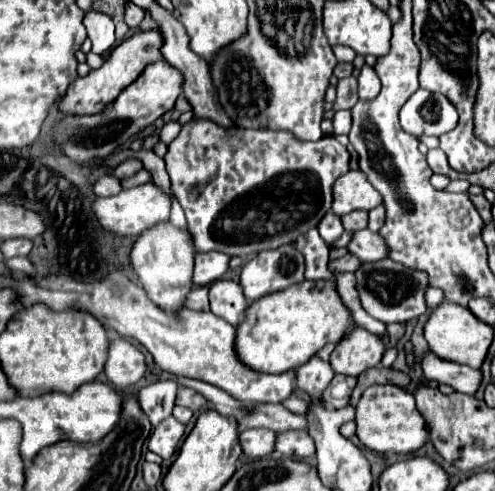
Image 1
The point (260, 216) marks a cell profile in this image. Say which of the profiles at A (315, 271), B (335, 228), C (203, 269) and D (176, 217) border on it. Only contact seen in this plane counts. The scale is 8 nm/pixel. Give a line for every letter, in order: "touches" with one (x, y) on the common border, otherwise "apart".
A: touches (304, 232)
B: touches (322, 217)
C: touches (215, 251)
D: touches (183, 212)

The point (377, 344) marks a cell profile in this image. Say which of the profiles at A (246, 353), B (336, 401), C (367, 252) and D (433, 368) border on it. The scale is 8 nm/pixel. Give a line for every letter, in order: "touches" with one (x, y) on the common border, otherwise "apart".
A: touches (346, 335)
B: touches (345, 374)
C: apart
D: apart

